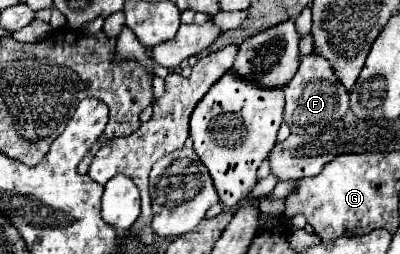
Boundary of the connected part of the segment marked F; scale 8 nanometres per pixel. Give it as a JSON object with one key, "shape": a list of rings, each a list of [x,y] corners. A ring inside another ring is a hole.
{"shape":[[[310,53],[300,59],[300,67],[292,77],[292,81],[286,83],[284,93],[286,93],[284,121],[290,125],[292,133],[298,133],[298,135],[314,135],[322,131],[330,121],[340,119],[348,111],[346,87],[338,83],[338,77],[334,75],[332,67],[318,53]]]}

